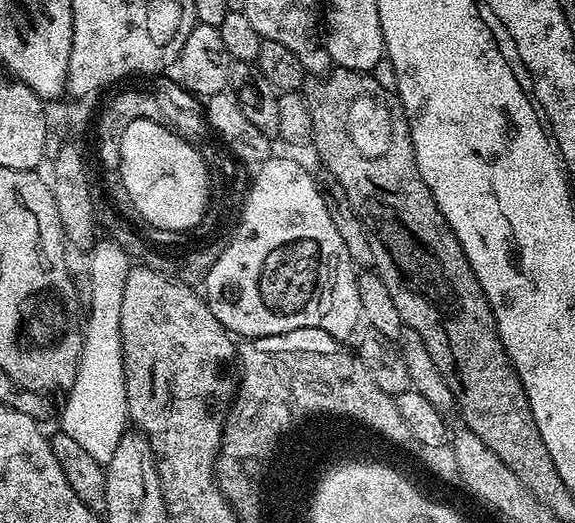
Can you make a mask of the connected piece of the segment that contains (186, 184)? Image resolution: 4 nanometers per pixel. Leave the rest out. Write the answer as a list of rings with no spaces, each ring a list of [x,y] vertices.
[[[147,118],[132,120],[120,140],[117,173],[128,188],[133,213],[156,230],[193,231],[211,205],[210,173],[197,146]]]

